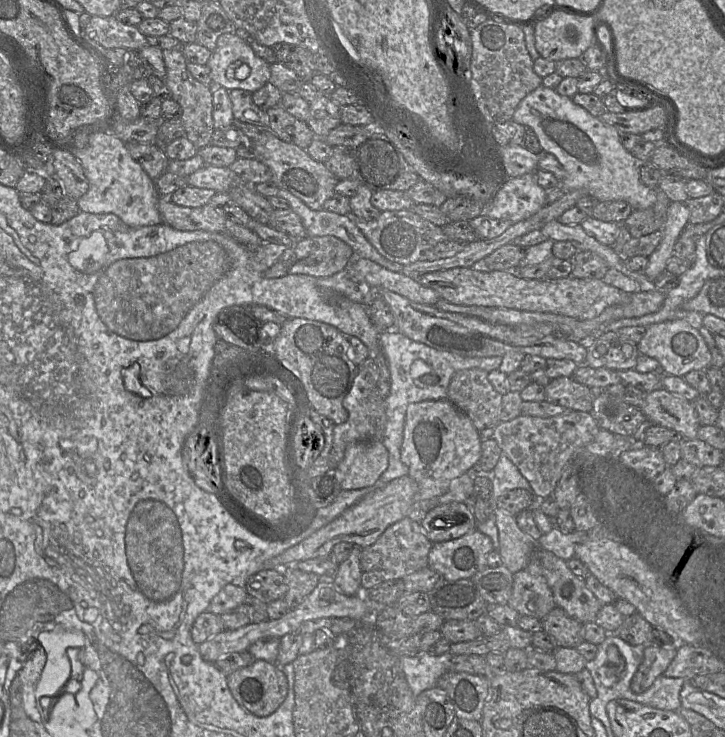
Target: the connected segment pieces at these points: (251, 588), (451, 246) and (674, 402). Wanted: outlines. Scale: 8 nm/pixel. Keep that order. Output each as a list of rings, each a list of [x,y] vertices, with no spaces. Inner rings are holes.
[[[264,569],[247,578],[245,589],[249,596],[268,604],[284,598],[288,586],[281,572],[275,569]]]
[[[411,210],[384,211],[372,221],[361,220],[352,211],[347,216],[384,258],[403,266],[417,261],[434,261],[447,258],[467,245],[449,239],[443,233],[442,227],[423,219]]]
[[[662,388],[646,394],[641,411],[650,422],[675,430],[684,439],[696,439],[700,422],[693,401]]]

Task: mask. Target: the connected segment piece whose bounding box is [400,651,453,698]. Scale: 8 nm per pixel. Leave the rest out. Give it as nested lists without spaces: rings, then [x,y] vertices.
[[[428,651],[400,657],[400,664],[415,698],[424,690],[437,686],[437,681],[450,668],[449,652],[432,655]]]

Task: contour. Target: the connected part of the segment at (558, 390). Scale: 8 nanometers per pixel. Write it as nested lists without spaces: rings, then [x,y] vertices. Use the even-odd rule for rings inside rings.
[[[558,377],[546,386],[546,401],[568,410],[592,413],[596,391],[572,377]]]

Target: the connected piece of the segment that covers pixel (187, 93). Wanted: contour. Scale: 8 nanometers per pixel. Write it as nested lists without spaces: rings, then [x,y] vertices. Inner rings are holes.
[[[181,48],[163,50],[163,58],[166,66],[164,82],[170,90],[171,98],[182,108],[181,121],[187,139],[189,139],[198,150],[211,145],[212,135],[215,131],[212,117],[212,91],[214,86],[206,86],[190,74],[187,69],[188,61]]]

